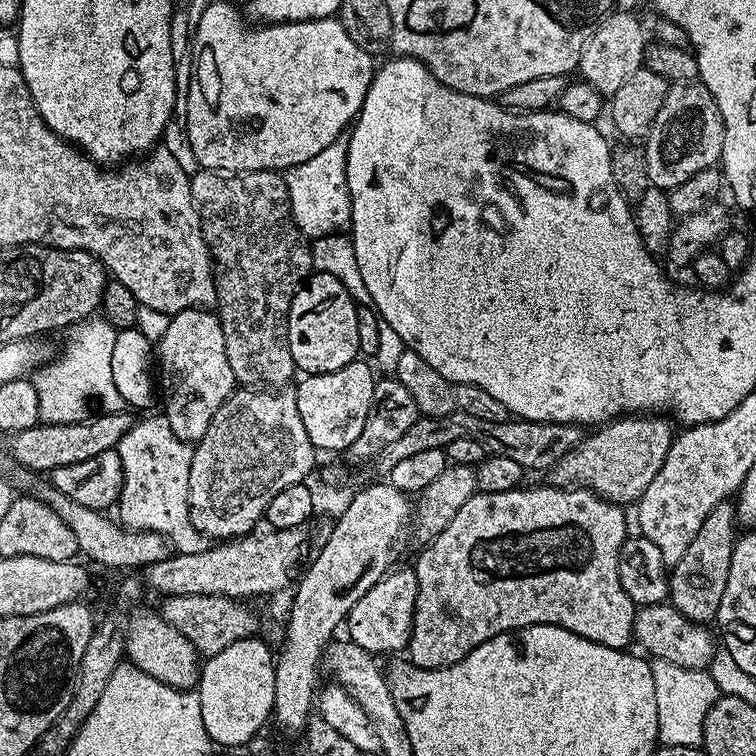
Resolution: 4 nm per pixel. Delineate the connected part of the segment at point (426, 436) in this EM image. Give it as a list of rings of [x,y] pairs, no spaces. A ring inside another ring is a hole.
[[[454,411],[445,416],[421,416],[395,442],[390,442],[376,455],[374,467],[377,477],[391,477],[394,466],[410,458],[414,454],[435,448],[444,448],[458,438],[474,438],[474,442],[482,442],[485,453],[511,458],[518,462],[529,473],[551,470],[558,461],[582,439],[582,432],[574,424],[555,424],[554,422],[538,422],[537,420],[521,420],[509,418],[506,422],[486,422],[486,418],[474,418],[471,414]]]

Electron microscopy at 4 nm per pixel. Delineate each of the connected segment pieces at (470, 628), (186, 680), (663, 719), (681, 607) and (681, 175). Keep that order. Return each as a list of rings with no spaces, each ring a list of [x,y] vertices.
[[[521,486],[514,490],[506,490],[498,494],[477,491],[472,496],[454,518],[450,524],[427,545],[424,553],[414,561],[416,577],[418,578],[418,602],[414,610],[414,622],[412,623],[412,633],[406,652],[411,663],[419,668],[445,668],[460,664],[470,650],[482,646],[490,638],[494,638],[503,632],[514,632],[517,628],[525,628],[531,624],[549,624],[570,630],[578,634],[582,639],[590,642],[598,642],[602,646],[611,648],[629,647],[633,643],[632,627],[636,617],[638,605],[622,590],[622,582],[618,578],[618,554],[622,550],[625,540],[630,535],[628,520],[624,517],[625,509],[618,504],[611,504],[609,500],[603,500],[601,496],[595,496],[592,492],[587,492],[584,488],[528,488]]]
[[[159,611],[140,612],[126,624],[124,651],[133,668],[150,674],[150,678],[156,678],[166,686],[189,690],[197,687],[202,657],[190,642],[190,638],[170,626],[170,622],[166,622]]]
[[[652,660],[654,674],[654,699],[658,701],[659,743],[664,746],[698,748],[704,743],[704,723],[710,706],[720,699],[722,689],[708,670],[690,670],[674,666],[665,660]]]
[[[725,502],[714,506],[714,510],[710,510],[710,514],[706,514],[706,522],[702,522],[698,534],[694,534],[694,540],[686,549],[681,560],[669,571],[668,600],[684,617],[703,624],[715,621],[722,595],[725,594],[730,558],[733,556],[737,539],[735,503]]]
[[[699,82],[672,84],[666,94],[666,102],[662,102],[662,110],[658,110],[658,118],[654,118],[642,144],[649,185],[671,190],[682,186],[686,178],[694,178],[698,170],[717,167],[723,141],[722,114],[708,87]]]

